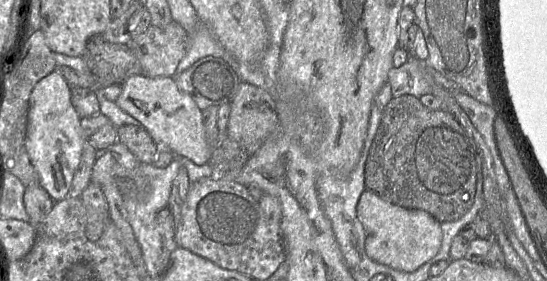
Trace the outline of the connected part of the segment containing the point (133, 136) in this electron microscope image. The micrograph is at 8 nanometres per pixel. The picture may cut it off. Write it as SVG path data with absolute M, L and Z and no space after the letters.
M141 125L119 126L117 137L117 142L126 145L140 163L154 163L161 148Z

